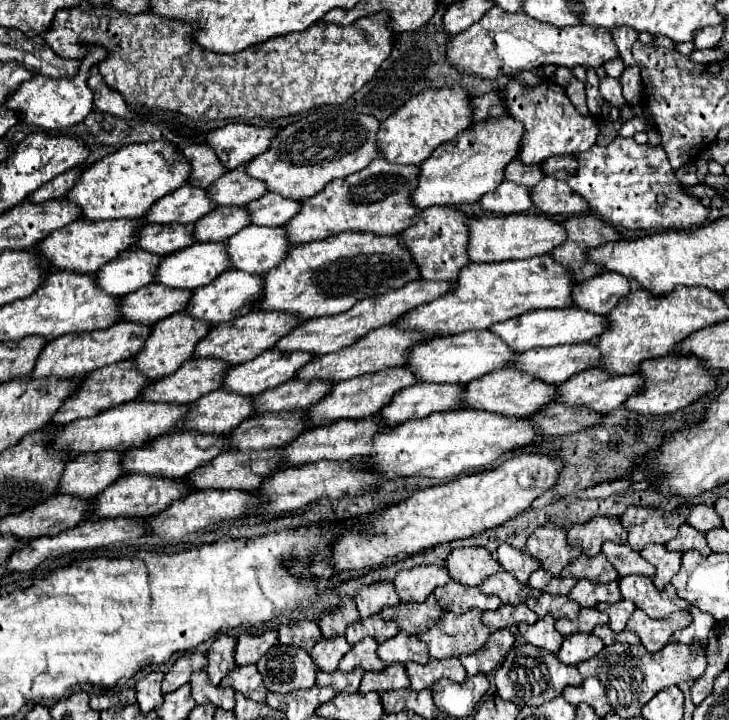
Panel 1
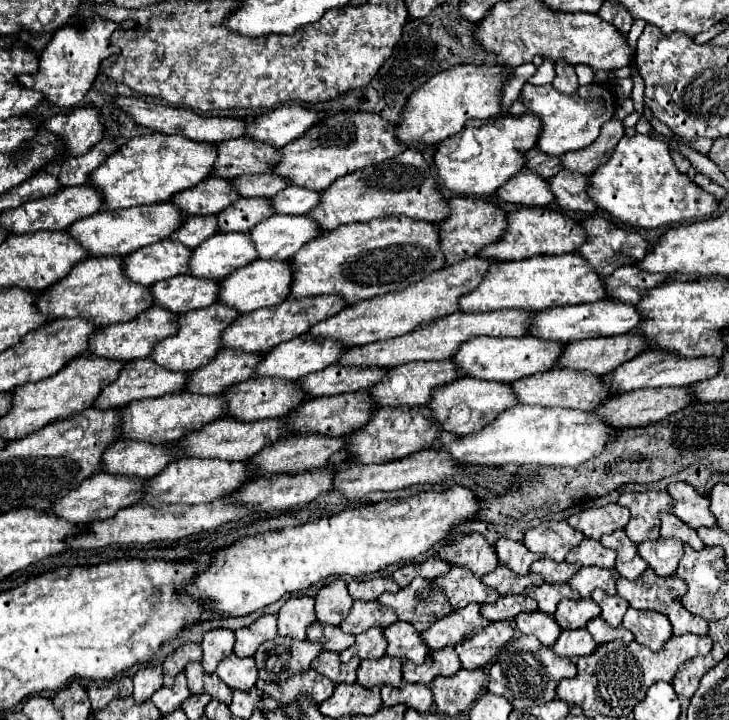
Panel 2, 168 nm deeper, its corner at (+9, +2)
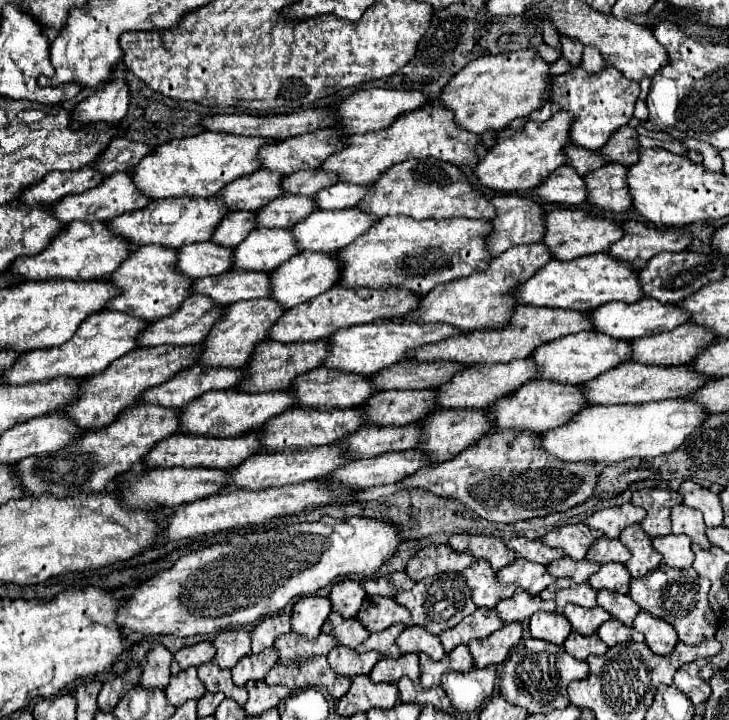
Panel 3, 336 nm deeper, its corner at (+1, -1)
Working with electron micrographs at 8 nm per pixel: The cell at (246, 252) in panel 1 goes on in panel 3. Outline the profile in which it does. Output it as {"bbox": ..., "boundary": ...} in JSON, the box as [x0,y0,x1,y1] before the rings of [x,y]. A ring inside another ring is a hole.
{"bbox":[290,209,376,253],"boundary":[[[356,209],[312,211],[290,231],[294,233],[300,253],[334,253],[368,231],[374,221],[376,215],[368,215]]]}

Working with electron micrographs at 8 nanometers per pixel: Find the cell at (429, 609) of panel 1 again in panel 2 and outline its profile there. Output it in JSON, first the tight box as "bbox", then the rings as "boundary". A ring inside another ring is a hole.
{"bbox":[378,578,454,632],"boundary":[[[416,578],[406,588],[400,588],[394,594],[384,592],[378,602],[394,608],[398,620],[410,622],[418,632],[424,632],[424,628],[430,626],[432,620],[454,612],[446,594],[442,590],[434,590],[432,582],[426,578]]]}

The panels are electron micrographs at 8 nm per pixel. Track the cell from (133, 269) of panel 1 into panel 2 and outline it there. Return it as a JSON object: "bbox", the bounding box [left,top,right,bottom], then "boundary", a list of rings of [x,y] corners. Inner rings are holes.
{"bbox":[124,240,190,286],"boundary":[[[162,240],[158,244],[150,244],[128,254],[124,272],[126,276],[130,276],[130,280],[142,286],[152,286],[158,280],[186,274],[190,266],[190,256],[190,248],[174,240]]]}

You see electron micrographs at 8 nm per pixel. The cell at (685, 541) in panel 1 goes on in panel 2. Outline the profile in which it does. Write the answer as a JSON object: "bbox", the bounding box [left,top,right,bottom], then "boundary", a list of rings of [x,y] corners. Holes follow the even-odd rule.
{"bbox":[660,512,704,550],"boundary":[[[662,512],[660,522],[662,522],[662,526],[660,526],[662,538],[676,538],[676,540],[680,540],[684,544],[690,544],[694,550],[702,550],[704,548],[704,542],[698,538],[696,530],[692,530],[688,524],[678,520],[674,514]]]}

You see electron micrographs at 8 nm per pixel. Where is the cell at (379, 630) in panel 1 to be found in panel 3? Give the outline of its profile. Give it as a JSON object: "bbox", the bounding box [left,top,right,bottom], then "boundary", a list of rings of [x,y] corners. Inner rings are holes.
{"bbox":[356,597,412,633],"boundary":[[[366,597],[356,619],[370,633],[388,629],[394,623],[412,625],[410,613],[402,605],[398,605],[394,599],[390,599],[390,597]]]}

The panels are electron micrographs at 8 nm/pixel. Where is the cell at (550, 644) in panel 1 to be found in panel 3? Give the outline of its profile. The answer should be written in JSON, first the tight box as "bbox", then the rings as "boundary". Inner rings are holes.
{"bbox":[530,611,572,645],"boundary":[[[538,611],[530,619],[530,633],[534,639],[544,639],[554,645],[562,645],[570,635],[572,625],[560,613],[542,613]]]}

